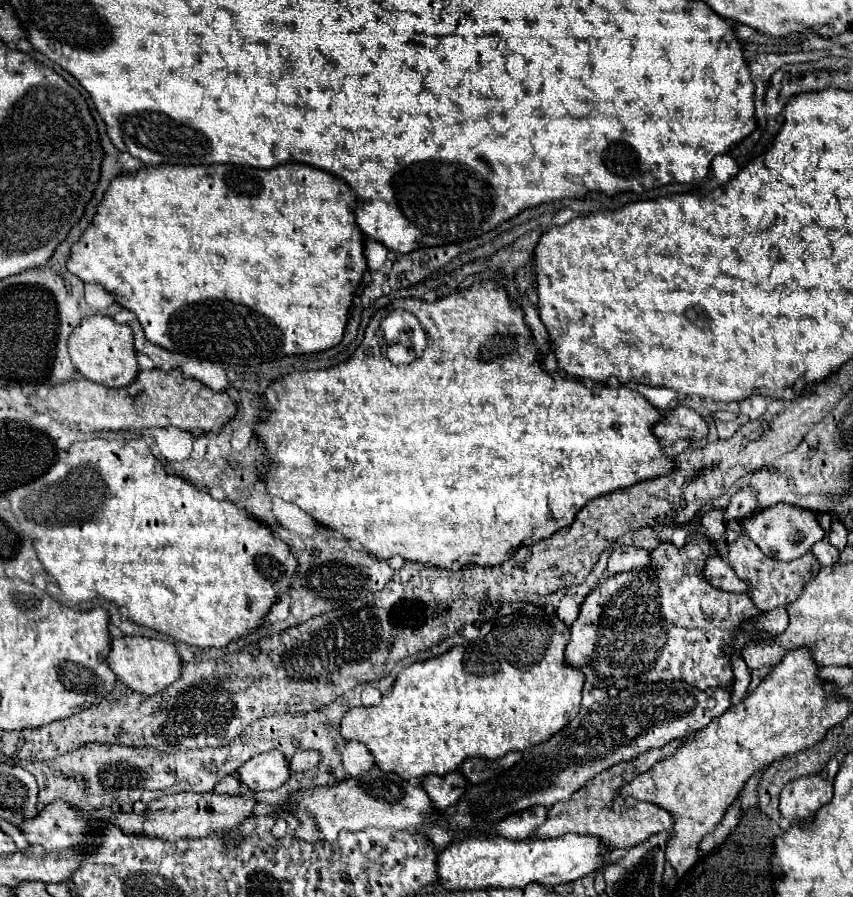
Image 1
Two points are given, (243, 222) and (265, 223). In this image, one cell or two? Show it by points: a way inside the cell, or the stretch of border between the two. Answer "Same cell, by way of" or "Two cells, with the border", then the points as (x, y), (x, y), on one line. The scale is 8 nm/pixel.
Same cell, by way of (254, 224)

